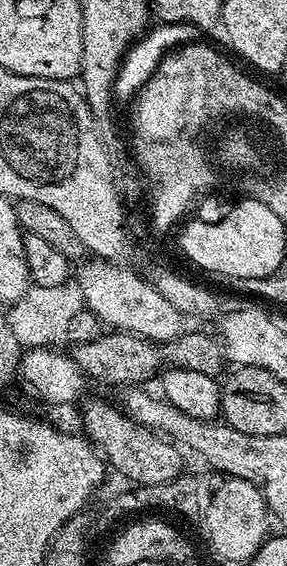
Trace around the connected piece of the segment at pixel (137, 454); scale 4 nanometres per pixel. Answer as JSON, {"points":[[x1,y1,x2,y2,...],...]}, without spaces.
{"points":[[104,401,88,404,82,413,82,425,83,434,98,448,109,468,116,469,135,486,171,483,183,472,181,450,149,427,140,425,119,406]]}

